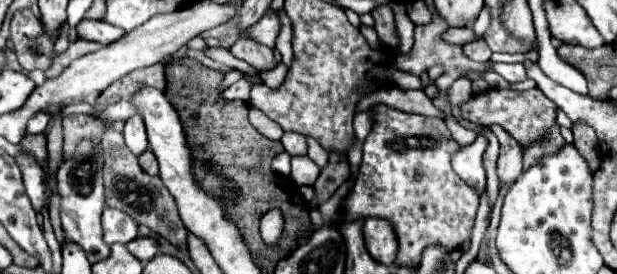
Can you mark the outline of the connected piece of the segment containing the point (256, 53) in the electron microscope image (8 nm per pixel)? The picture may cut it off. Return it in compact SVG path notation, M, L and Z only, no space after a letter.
M242 32L238 36L238 40L234 42L234 46L230 48L230 52L240 58L240 60L246 60L248 64L252 64L258 72L262 70L270 70L276 66L274 62L274 56L272 56L272 50L264 44L258 44L256 40L252 40L250 36L246 36L246 32Z

